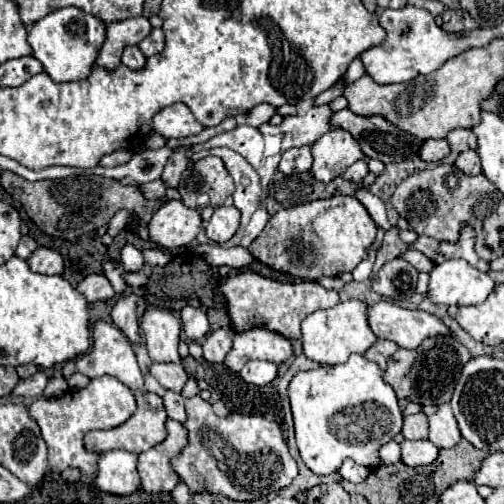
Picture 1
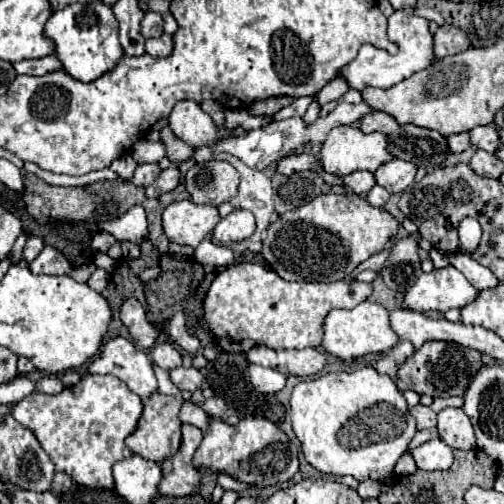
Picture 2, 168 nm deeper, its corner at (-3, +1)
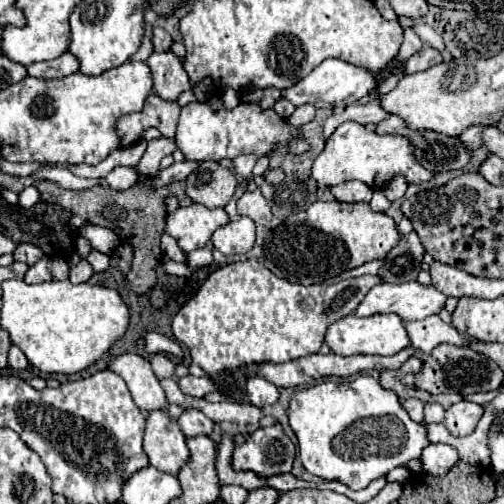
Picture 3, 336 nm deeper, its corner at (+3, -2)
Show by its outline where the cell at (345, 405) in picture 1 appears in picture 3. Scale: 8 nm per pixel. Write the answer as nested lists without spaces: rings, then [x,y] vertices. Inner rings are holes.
[[[359,375],[355,377],[353,381],[341,381],[341,383],[335,383],[335,381],[325,381],[325,383],[319,383],[319,385],[313,385],[309,389],[301,389],[293,395],[291,399],[291,407],[289,407],[289,425],[291,429],[295,431],[297,439],[299,439],[299,459],[303,463],[303,467],[311,473],[311,475],[317,475],[321,479],[327,479],[327,481],[341,481],[345,483],[349,489],[357,491],[357,489],[365,489],[373,479],[379,479],[379,477],[385,477],[389,471],[393,471],[395,467],[407,467],[409,471],[409,461],[413,459],[421,459],[421,451],[429,445],[429,439],[427,439],[427,425],[425,423],[417,423],[413,421],[407,411],[401,407],[399,403],[399,397],[389,391],[389,389],[383,389],[379,385],[377,379],[373,379],[371,375]]]

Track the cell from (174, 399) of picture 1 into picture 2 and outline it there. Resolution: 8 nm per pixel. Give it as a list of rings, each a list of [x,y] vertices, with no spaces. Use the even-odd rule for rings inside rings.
[[[183,402],[181,412],[179,412],[179,420],[185,422],[185,424],[193,424],[193,426],[205,430],[207,422],[209,422],[209,416],[203,412],[201,406],[197,406],[193,402]]]

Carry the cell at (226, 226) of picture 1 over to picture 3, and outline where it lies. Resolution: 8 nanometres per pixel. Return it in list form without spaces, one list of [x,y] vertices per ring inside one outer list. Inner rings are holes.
[[[239,217],[213,233],[213,245],[223,255],[247,253],[255,245],[255,223],[249,217]]]

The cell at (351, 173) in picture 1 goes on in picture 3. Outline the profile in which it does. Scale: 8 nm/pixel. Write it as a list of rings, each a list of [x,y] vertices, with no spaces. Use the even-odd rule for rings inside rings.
[[[347,181],[347,183],[341,183],[341,185],[331,187],[331,193],[335,195],[337,201],[355,203],[355,201],[371,201],[373,189],[369,189],[361,181]]]

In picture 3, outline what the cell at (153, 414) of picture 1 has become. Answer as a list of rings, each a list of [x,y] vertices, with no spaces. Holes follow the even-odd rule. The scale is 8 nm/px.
[[[167,411],[149,413],[143,449],[155,469],[171,475],[177,475],[191,457],[187,437],[181,433],[177,421],[169,421]]]

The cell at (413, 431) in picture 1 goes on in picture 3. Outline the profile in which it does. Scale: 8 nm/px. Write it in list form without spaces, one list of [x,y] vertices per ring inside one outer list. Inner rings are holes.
[[[411,397],[411,399],[403,399],[401,405],[403,405],[403,409],[409,413],[409,417],[411,417],[413,421],[417,421],[417,423],[423,421],[423,405],[425,405],[423,401]]]

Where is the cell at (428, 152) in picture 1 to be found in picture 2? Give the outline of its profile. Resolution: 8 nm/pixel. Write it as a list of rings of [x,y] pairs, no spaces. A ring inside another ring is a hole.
[[[451,134],[451,136],[447,136],[447,146],[449,146],[449,152],[461,154],[463,150],[469,148],[469,134]]]

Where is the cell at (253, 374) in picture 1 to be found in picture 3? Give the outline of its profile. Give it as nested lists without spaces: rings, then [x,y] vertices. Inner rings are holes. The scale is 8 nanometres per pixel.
[[[255,375],[247,381],[247,395],[255,407],[263,409],[267,405],[273,405],[279,399],[279,389],[273,383],[269,383],[265,377]]]

